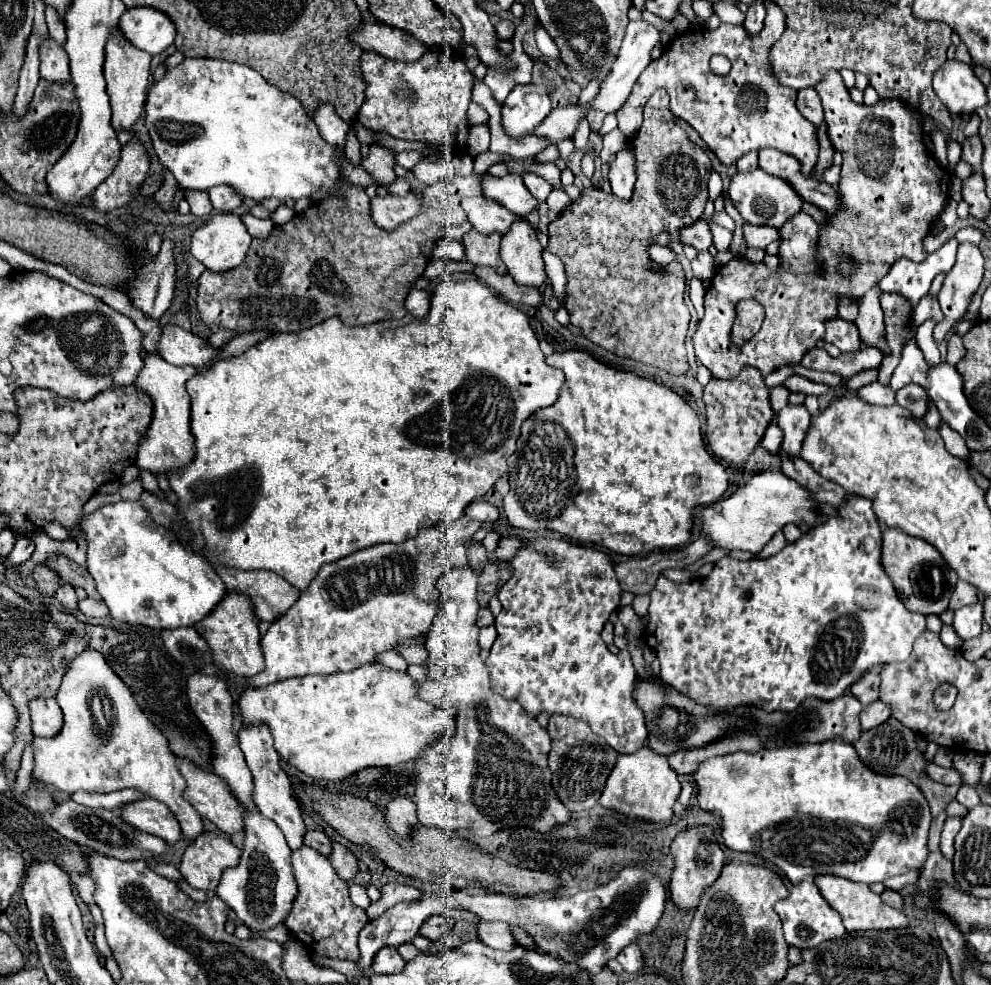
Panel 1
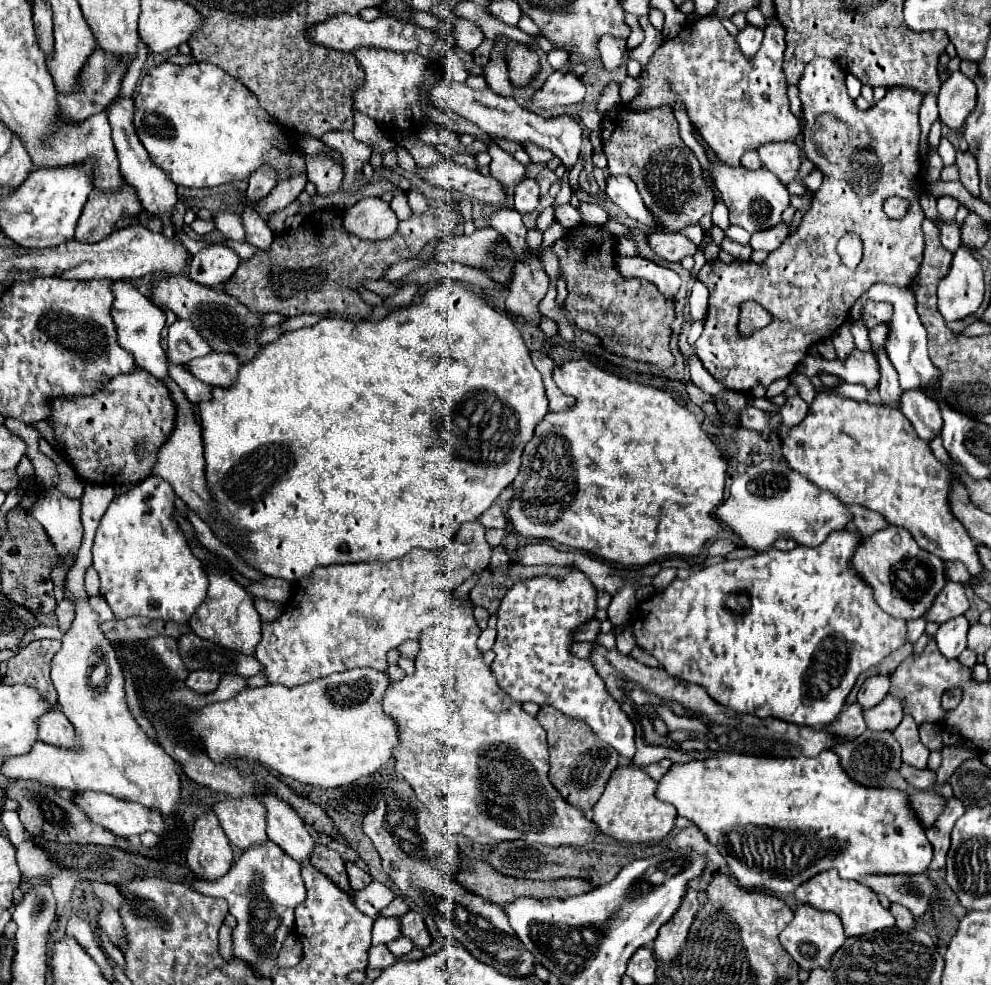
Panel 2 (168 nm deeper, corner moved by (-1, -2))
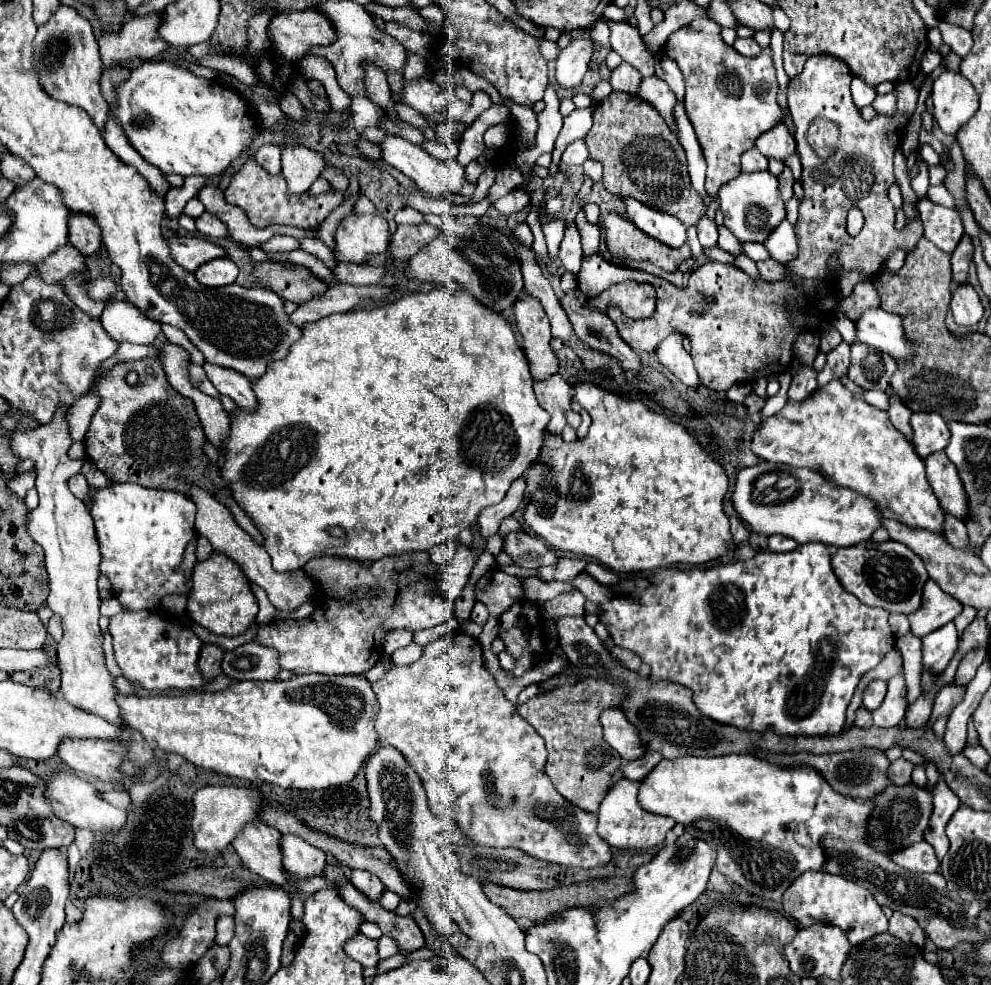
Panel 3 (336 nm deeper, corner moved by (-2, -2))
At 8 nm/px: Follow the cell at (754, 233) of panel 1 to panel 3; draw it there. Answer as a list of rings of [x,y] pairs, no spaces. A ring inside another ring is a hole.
[[[782,220],[780,226],[776,226],[776,230],[772,230],[772,234],[768,236],[768,240],[764,242],[766,250],[770,252],[770,256],[774,260],[778,260],[780,264],[790,262],[792,258],[796,258],[798,254],[798,246],[796,246],[796,234],[794,234],[794,226],[788,220]]]

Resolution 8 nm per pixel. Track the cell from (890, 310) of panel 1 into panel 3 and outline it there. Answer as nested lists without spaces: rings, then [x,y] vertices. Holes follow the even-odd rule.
[[[858,282],[854,286],[854,292],[850,296],[846,296],[840,304],[840,310],[850,318],[850,320],[858,320],[866,310],[870,308],[880,308],[880,298],[876,294],[876,288],[872,286],[872,282]]]

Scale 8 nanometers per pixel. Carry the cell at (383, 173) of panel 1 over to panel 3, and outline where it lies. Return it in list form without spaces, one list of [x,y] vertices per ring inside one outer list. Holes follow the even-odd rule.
[[[402,208],[400,212],[396,212],[396,224],[420,224],[424,222],[424,216],[414,210],[414,208]]]

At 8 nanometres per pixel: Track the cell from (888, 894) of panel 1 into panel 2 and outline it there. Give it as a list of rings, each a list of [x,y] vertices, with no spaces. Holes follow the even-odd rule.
[[[891,904],[891,914],[895,916],[895,926],[899,930],[911,930],[915,926],[915,916],[907,908],[903,908],[903,906]]]

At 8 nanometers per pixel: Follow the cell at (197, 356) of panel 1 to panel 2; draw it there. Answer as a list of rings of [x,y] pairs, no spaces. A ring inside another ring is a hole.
[[[209,352],[207,356],[189,362],[191,374],[213,388],[233,386],[239,374],[239,366],[241,362],[233,358],[233,354],[219,354],[219,352]]]

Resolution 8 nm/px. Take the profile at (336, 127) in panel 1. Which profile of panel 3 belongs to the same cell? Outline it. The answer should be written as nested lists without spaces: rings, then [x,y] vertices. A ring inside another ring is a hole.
[[[246,160],[244,166],[230,178],[228,188],[224,190],[224,198],[234,204],[240,206],[248,220],[258,226],[270,226],[270,224],[286,224],[286,226],[298,226],[298,228],[316,228],[336,206],[342,204],[344,194],[338,192],[336,188],[330,188],[328,192],[322,192],[318,196],[310,196],[310,194],[302,194],[302,196],[288,196],[286,194],[286,180],[282,176],[270,176],[268,172],[264,172],[256,160]]]

